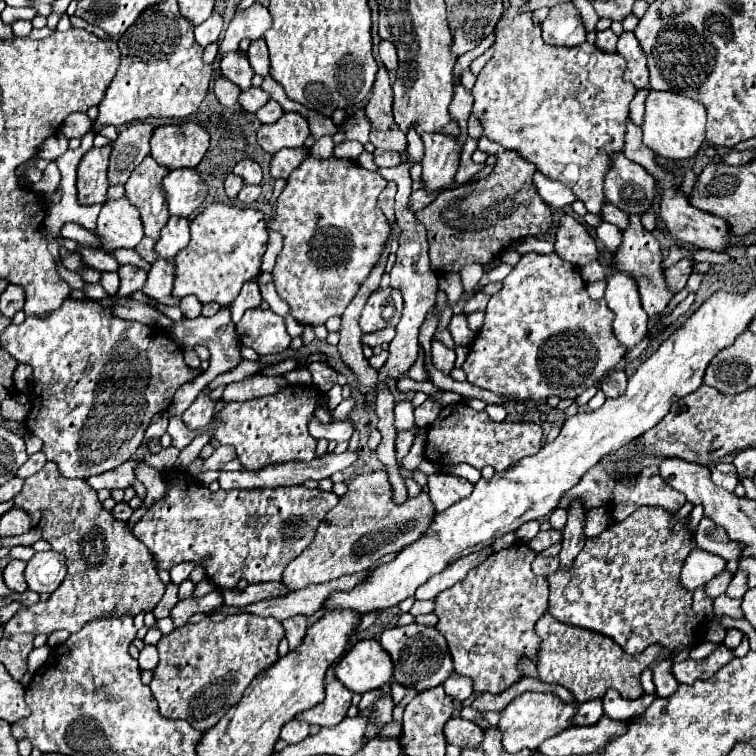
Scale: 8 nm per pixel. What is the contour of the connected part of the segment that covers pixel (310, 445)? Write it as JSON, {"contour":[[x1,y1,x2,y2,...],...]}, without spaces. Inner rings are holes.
{"contour":[[285,386,271,396,261,396,245,402,225,402,223,410,211,420,211,424,207,428,199,428,199,432,189,432,181,418,169,418,167,434,171,434,173,446,181,450,195,436,211,430,211,436,215,440,237,448,237,458,247,470,259,470,275,462,313,460,317,440,309,434,309,420,315,416,319,402,321,392,317,386]]}

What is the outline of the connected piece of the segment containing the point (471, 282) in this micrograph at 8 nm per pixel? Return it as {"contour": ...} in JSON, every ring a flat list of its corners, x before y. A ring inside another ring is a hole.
{"contour":[[467,266,467,268,463,268,463,270,461,270,463,288,465,288,467,292,473,292,475,286,479,284,481,276,483,276,483,268,481,268,481,266]]}

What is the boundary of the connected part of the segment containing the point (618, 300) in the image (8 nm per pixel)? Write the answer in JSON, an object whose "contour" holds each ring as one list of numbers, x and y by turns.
{"contour":[[613,272,607,278,605,300,615,312,613,332,625,352,631,352,647,336,647,318,639,302,639,292,631,276]]}

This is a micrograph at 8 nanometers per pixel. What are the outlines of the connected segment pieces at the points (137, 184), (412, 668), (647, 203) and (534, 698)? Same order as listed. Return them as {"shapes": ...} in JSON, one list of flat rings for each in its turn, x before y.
{"shapes":[[[145,156,145,160,131,172,131,178,125,184,125,196,133,206,139,208,145,236,153,240,159,238,161,228,169,220,169,210,161,192,161,180,167,172,169,170,159,166,153,156]],[[419,624,389,628,381,634,379,642,393,658,395,682,399,682,407,688,415,688,417,692,435,688,435,686,443,684,443,680,449,678,453,672,453,662,451,662,447,642,435,628,427,628,427,626,419,626]],[[623,152,613,154,613,166,605,176,605,198,625,214,637,214,653,208,657,188,653,176,639,164,627,160]],[[523,692,519,694,515,700,511,700,503,710,501,710,501,718,499,718,499,730,503,734,503,748,511,754,519,752,521,748,529,748,535,750,543,740,559,734,561,730,571,726,573,714,575,714,575,706,573,704,563,704,557,696,553,694,539,694,539,692]]]}

